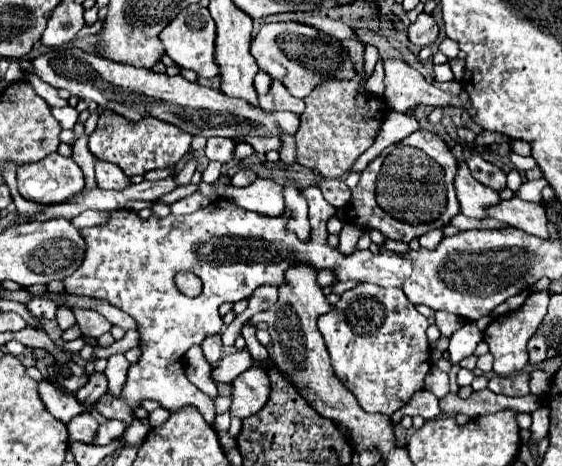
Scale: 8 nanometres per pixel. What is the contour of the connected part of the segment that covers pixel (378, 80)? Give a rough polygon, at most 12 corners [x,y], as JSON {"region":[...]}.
{"region":[[377,60],[366,88],[371,94],[384,95],[385,71]]}

